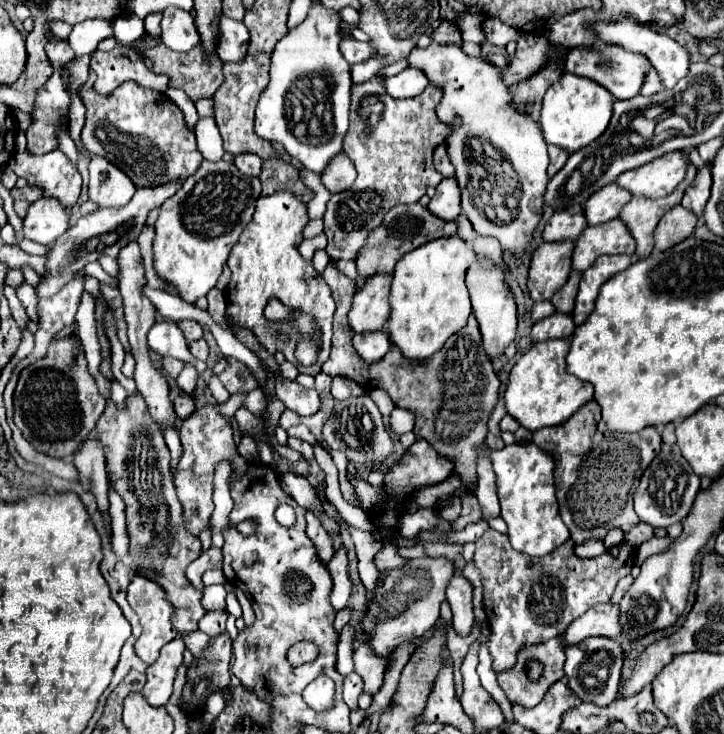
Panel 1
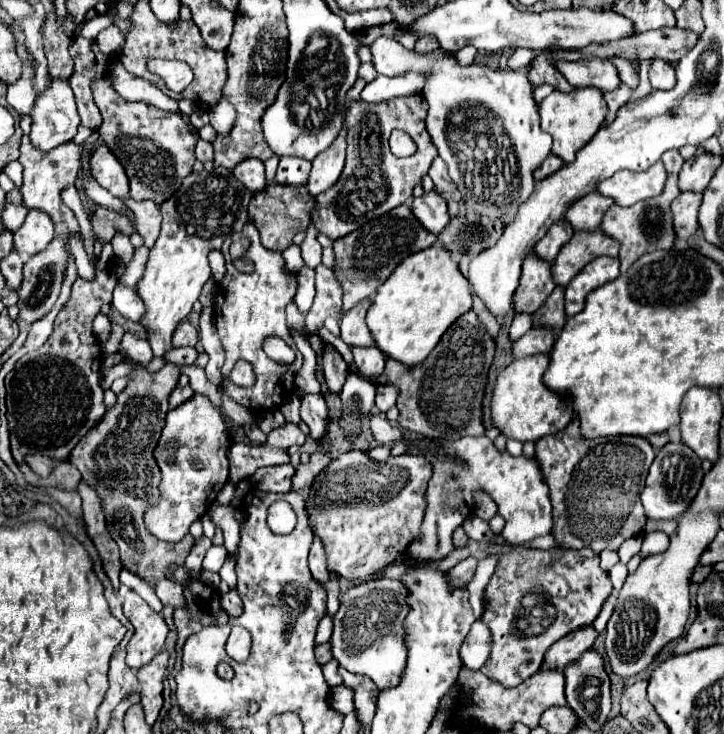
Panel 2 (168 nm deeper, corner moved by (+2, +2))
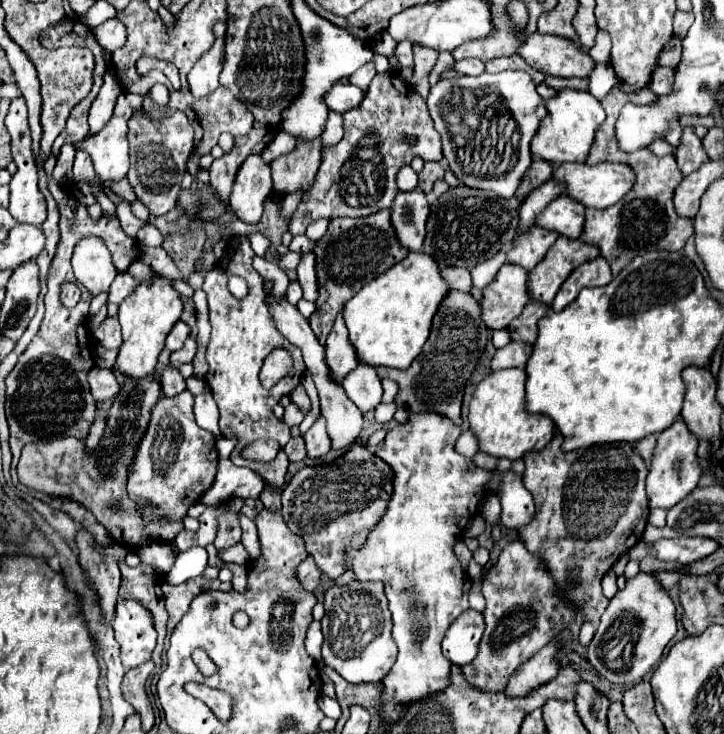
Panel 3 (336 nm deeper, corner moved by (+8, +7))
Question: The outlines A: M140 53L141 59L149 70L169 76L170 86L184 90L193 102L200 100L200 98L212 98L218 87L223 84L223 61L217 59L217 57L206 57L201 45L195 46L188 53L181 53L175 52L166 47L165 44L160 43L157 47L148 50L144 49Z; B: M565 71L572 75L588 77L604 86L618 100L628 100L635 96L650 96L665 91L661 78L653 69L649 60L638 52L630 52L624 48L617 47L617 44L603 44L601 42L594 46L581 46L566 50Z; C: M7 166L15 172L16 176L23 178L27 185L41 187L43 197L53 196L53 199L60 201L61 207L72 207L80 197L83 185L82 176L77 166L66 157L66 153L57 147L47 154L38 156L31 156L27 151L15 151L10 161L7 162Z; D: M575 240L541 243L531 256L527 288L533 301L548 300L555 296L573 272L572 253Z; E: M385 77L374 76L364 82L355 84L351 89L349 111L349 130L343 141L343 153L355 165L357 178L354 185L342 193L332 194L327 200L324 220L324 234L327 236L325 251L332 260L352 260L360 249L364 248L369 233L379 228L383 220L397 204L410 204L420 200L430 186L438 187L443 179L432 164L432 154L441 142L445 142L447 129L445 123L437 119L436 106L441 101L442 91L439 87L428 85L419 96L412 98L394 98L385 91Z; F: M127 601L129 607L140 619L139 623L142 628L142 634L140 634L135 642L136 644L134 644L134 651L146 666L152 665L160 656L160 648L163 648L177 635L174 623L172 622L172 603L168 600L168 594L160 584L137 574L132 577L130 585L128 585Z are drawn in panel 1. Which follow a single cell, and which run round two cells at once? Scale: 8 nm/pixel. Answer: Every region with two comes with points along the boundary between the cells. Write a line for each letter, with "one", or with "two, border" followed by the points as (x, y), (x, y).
A: one
B: two, border (652, 69), (645, 76), (643, 84), (639, 89), (640, 94)
C: one
D: one
E: one
F: one

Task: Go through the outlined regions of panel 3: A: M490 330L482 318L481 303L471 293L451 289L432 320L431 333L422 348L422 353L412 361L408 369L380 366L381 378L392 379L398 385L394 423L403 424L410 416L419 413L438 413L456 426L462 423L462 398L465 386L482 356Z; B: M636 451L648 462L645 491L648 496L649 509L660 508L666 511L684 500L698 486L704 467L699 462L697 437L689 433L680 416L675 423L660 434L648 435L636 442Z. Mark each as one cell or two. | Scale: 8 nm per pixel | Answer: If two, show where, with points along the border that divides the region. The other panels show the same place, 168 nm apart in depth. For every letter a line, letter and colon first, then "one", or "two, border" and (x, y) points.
A: one
B: two, border (657, 434), (654, 448), (648, 462)

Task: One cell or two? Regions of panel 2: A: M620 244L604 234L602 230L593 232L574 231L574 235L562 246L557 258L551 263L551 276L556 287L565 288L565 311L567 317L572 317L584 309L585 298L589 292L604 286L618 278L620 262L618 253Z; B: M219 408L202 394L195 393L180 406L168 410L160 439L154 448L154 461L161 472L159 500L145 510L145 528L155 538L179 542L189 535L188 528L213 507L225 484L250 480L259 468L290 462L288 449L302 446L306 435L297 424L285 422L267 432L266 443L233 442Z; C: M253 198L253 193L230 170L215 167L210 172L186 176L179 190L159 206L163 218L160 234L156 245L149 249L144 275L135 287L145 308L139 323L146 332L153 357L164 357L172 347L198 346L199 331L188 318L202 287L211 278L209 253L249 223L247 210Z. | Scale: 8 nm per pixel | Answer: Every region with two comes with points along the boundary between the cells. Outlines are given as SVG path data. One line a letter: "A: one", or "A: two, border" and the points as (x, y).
A: two, border (616, 257), (598, 255), (565, 287)
B: two, border (233, 442), (226, 453), (229, 482)
C: two, border (187, 318), (173, 331), (171, 338), (173, 346)

